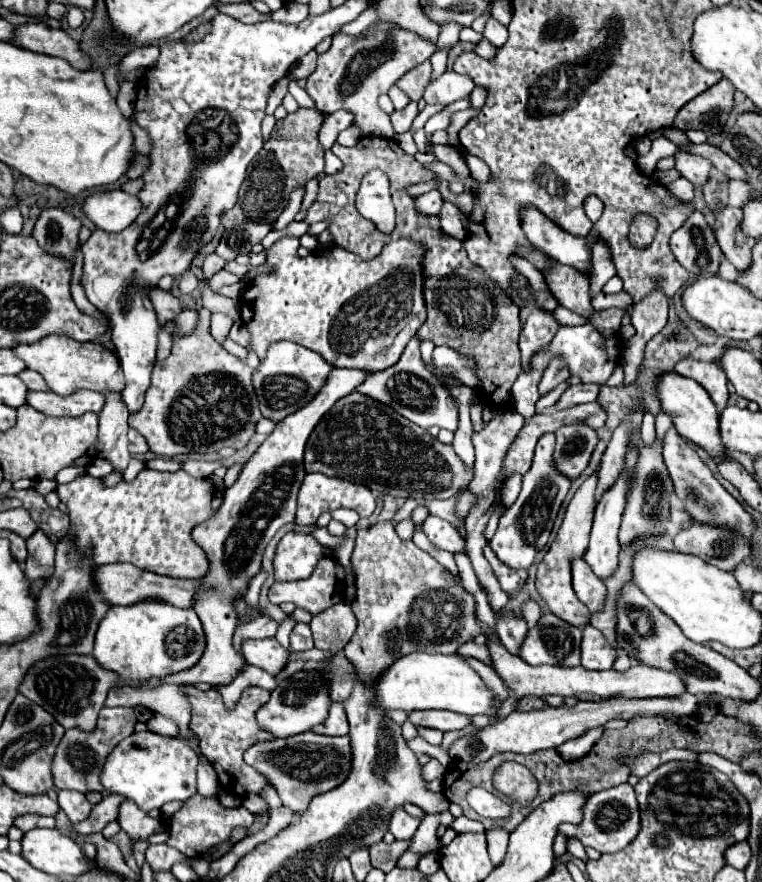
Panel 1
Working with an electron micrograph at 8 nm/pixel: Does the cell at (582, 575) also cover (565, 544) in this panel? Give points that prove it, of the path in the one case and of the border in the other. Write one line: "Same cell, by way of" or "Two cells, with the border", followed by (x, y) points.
Two cells, with the border (584, 558), (576, 558), (572, 560), (572, 586), (575, 590), (575, 593), (577, 594), (577, 597), (588, 607), (588, 610), (592, 612)

